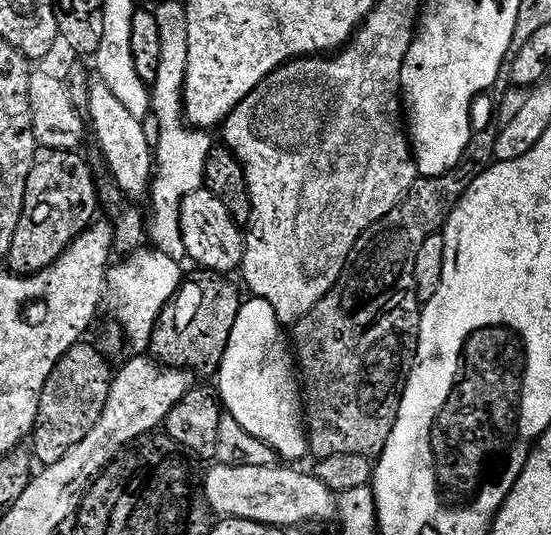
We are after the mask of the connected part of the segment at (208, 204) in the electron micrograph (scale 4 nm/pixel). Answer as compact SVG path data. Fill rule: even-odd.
M208 190L188 194L184 206L180 206L180 230L184 234L186 255L198 263L199 269L215 274L234 274L241 269L246 238L243 229L230 217L228 210L224 210L224 202L220 202L216 194Z

